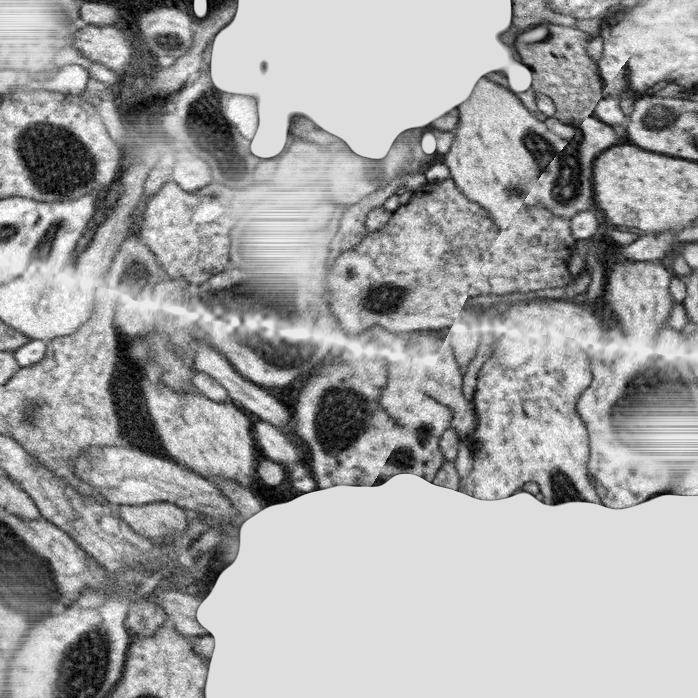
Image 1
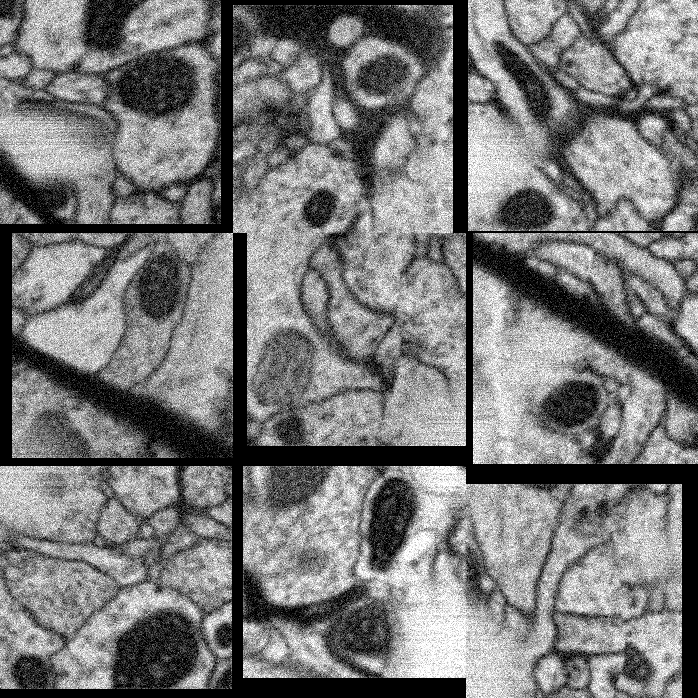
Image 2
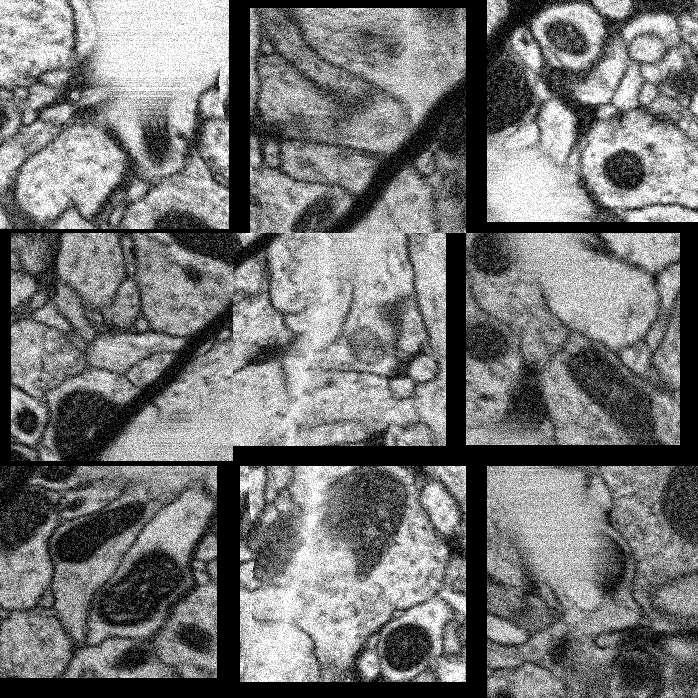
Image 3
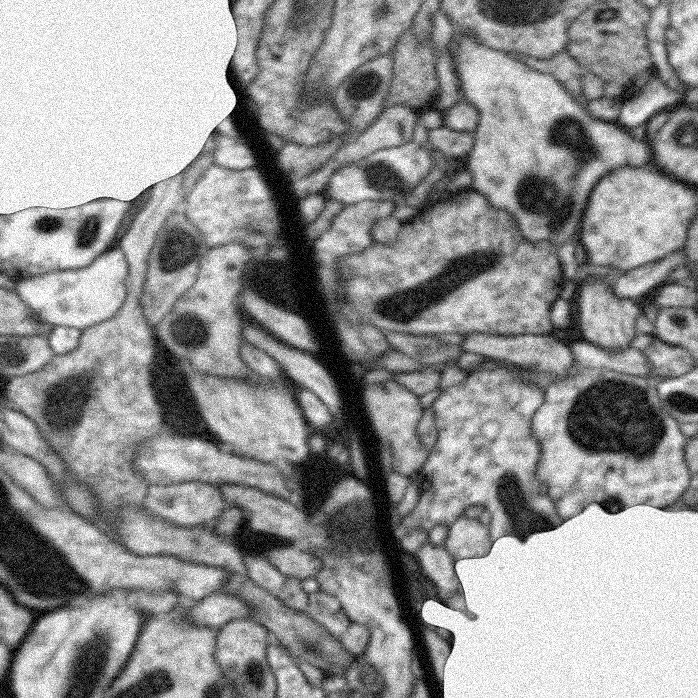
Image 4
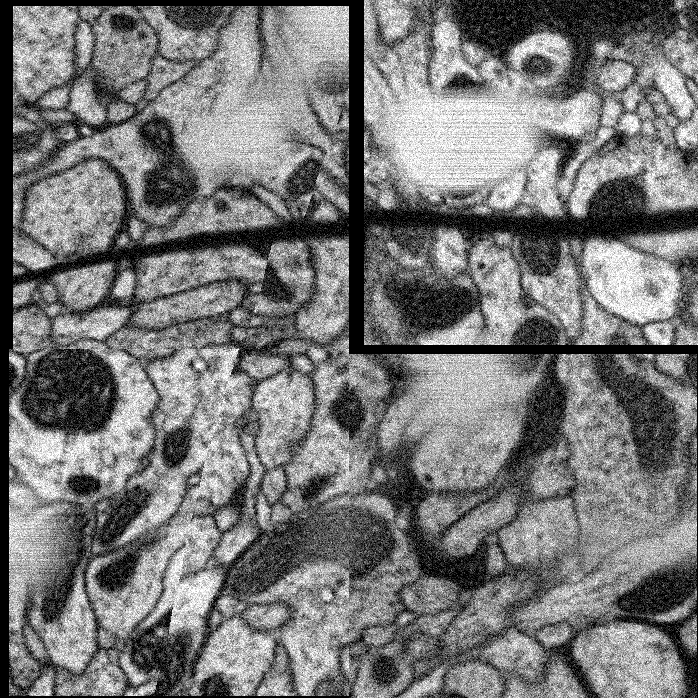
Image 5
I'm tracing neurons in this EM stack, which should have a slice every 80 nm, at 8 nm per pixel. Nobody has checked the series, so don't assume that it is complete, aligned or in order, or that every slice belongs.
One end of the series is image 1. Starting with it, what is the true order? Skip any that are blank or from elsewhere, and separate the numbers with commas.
1, 4, 5, 3, 2

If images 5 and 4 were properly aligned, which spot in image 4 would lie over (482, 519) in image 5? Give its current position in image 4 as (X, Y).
(242, 495)

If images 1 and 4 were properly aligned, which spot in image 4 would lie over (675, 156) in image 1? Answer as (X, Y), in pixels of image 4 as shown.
(683, 180)

